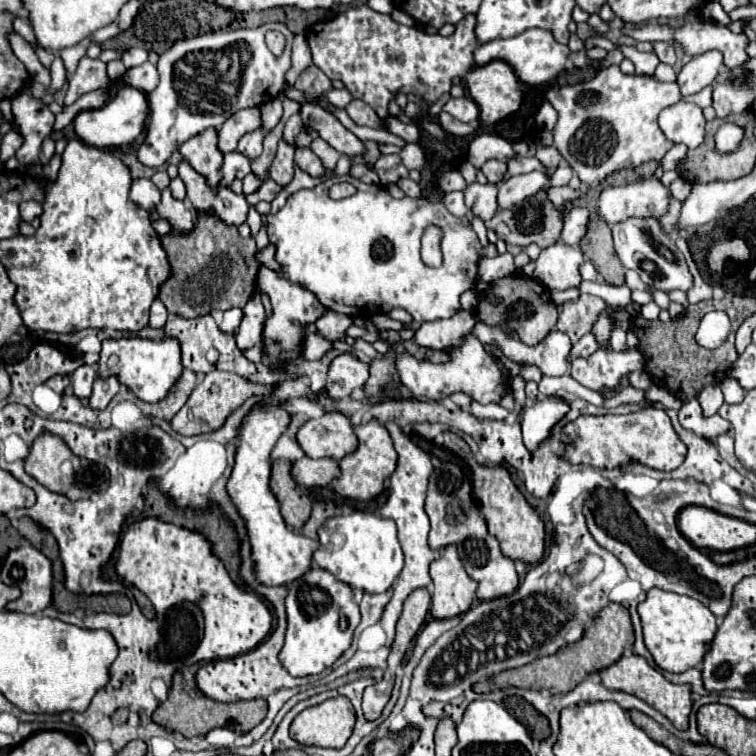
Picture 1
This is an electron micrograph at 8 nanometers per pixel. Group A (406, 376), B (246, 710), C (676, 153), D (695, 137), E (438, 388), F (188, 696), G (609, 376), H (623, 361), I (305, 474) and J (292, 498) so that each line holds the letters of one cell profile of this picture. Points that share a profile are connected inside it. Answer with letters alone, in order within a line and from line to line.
A E
B F
C
D
G H
I
J

